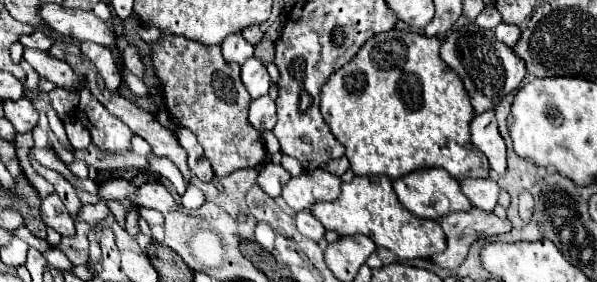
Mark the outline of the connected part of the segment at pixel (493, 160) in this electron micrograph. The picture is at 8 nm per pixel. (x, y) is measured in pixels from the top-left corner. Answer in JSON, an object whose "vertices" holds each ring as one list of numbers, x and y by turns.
{"vertices":[[485,110,485,114,475,114,469,128,471,128,471,142,487,156,491,168,499,174,505,174,507,152,505,152,505,142,497,130,495,112]]}

